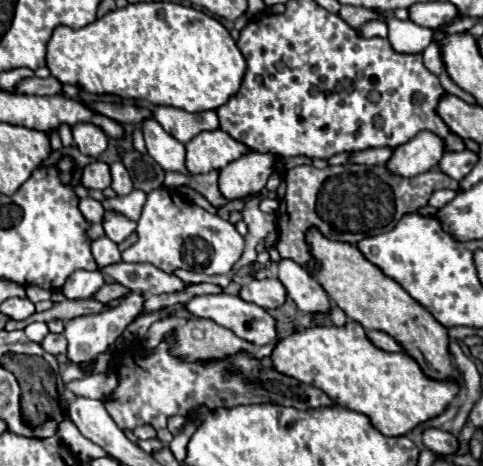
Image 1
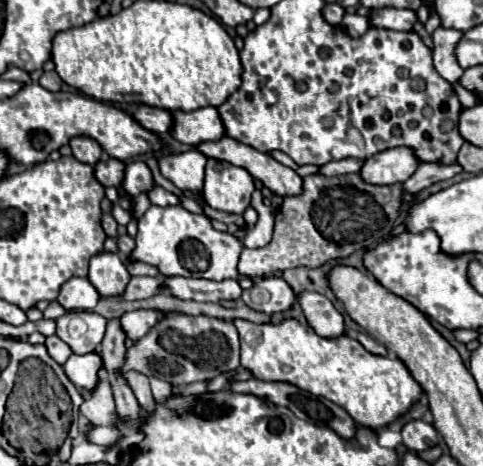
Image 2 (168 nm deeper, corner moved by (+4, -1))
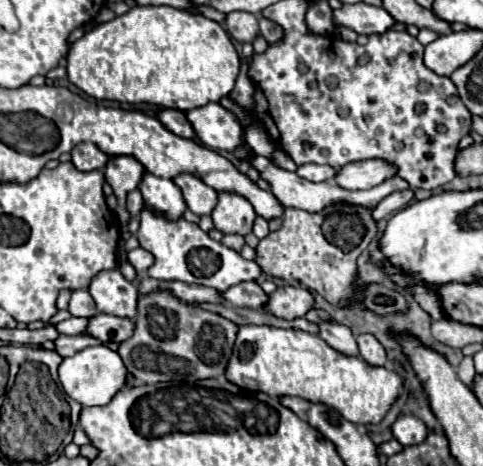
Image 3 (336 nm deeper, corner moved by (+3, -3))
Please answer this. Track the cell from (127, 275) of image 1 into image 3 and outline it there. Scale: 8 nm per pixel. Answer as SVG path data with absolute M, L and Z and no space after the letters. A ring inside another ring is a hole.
M255 281L237 283L219 295L233 307L255 307L255 309L261 309L267 299L267 293Z

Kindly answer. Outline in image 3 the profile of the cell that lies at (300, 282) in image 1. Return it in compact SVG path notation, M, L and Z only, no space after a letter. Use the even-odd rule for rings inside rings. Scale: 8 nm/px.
M321 321L319 323L319 337L331 345L333 349L337 349L343 355L359 355L357 349L357 341L351 333L351 329L343 323L335 323L335 321Z

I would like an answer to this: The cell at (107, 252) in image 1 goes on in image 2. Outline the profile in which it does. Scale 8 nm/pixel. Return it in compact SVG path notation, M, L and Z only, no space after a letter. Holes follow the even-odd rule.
M104 251L90 259L88 281L96 287L100 297L118 299L124 295L124 289L130 281L130 273L122 265L118 255Z

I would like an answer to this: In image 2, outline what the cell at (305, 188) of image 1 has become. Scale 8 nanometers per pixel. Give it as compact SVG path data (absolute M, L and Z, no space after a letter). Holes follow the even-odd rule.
M358 173L342 177L308 175L304 177L304 193L286 197L280 213L276 213L272 241L260 249L244 249L238 271L250 279L262 279L292 267L318 269L328 261L346 259L384 239L398 217L400 205L412 197L402 191L400 183L368 185Z

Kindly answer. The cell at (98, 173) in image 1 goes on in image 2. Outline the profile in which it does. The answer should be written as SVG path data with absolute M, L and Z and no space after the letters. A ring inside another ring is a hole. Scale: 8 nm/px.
M108 157L106 161L98 161L94 165L94 175L104 187L120 187L120 177L124 177L124 161L116 161Z

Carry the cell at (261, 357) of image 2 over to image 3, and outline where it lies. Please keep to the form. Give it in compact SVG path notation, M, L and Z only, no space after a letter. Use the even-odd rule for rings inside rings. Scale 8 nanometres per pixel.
M239 327L235 353L227 367L227 379L247 391L263 391L271 397L295 395L307 401L325 403L357 425L379 423L393 407L403 387L395 369L369 365L363 357L349 357L329 347L319 335L299 329Z

